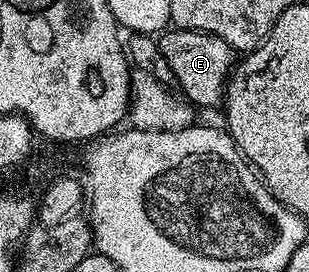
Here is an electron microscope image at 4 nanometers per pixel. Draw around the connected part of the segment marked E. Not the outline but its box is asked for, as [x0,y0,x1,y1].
[158,27,236,108]

